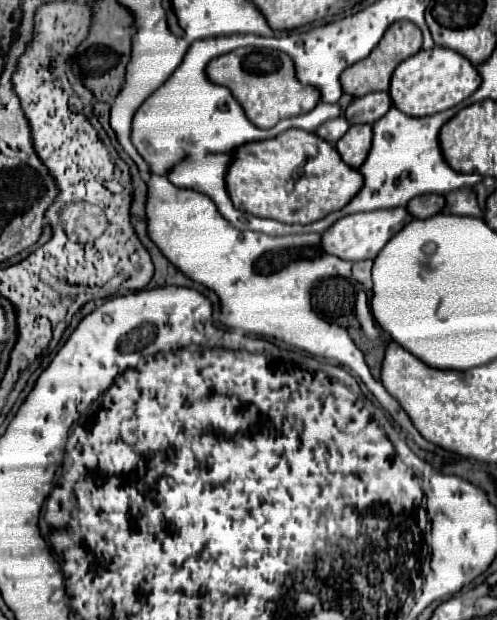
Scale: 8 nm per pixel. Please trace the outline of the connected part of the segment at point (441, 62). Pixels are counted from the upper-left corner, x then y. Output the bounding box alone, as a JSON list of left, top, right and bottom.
[390,47,480,117]

